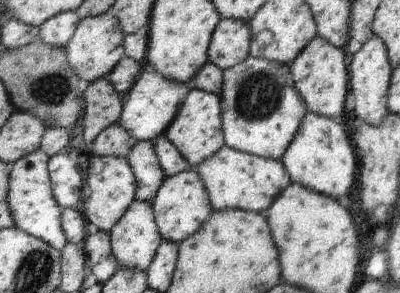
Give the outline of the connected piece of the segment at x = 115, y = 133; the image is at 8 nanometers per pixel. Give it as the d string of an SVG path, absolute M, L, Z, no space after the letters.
M119 122L104 129L92 144L91 154L126 157L137 145L137 138Z

